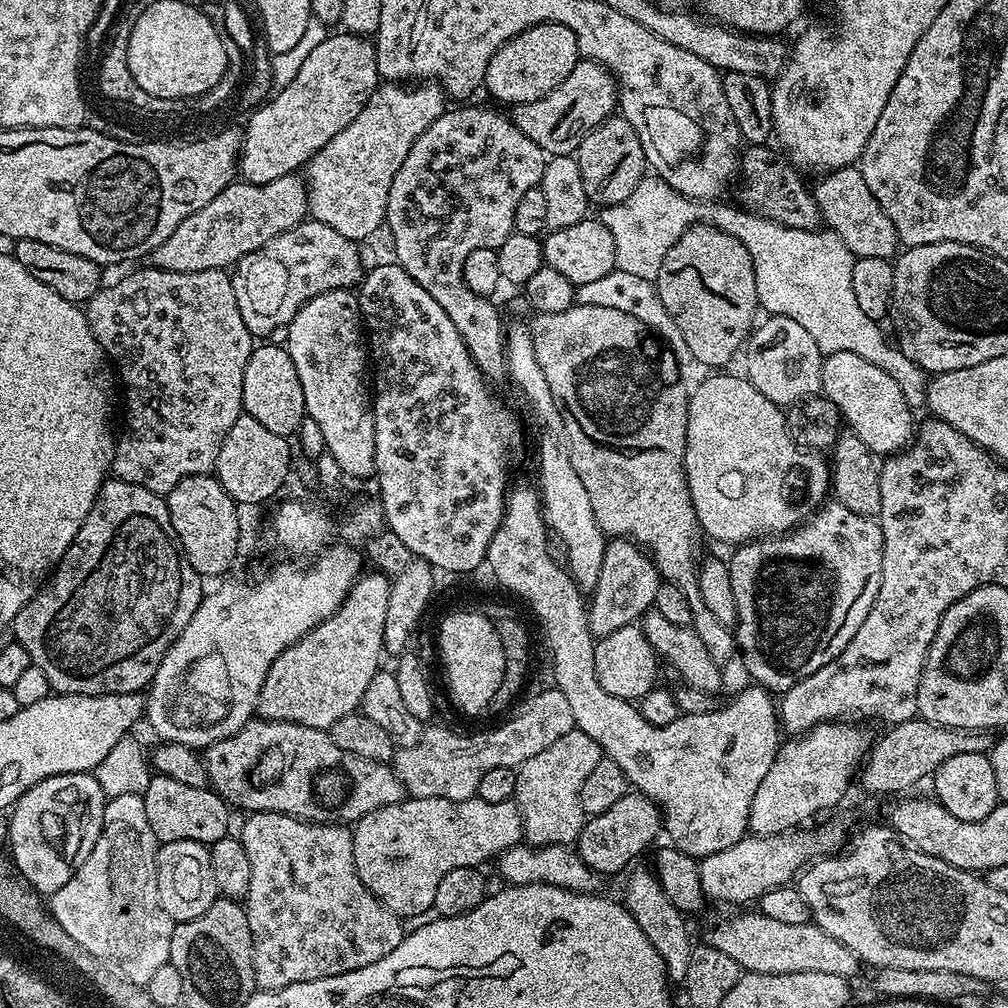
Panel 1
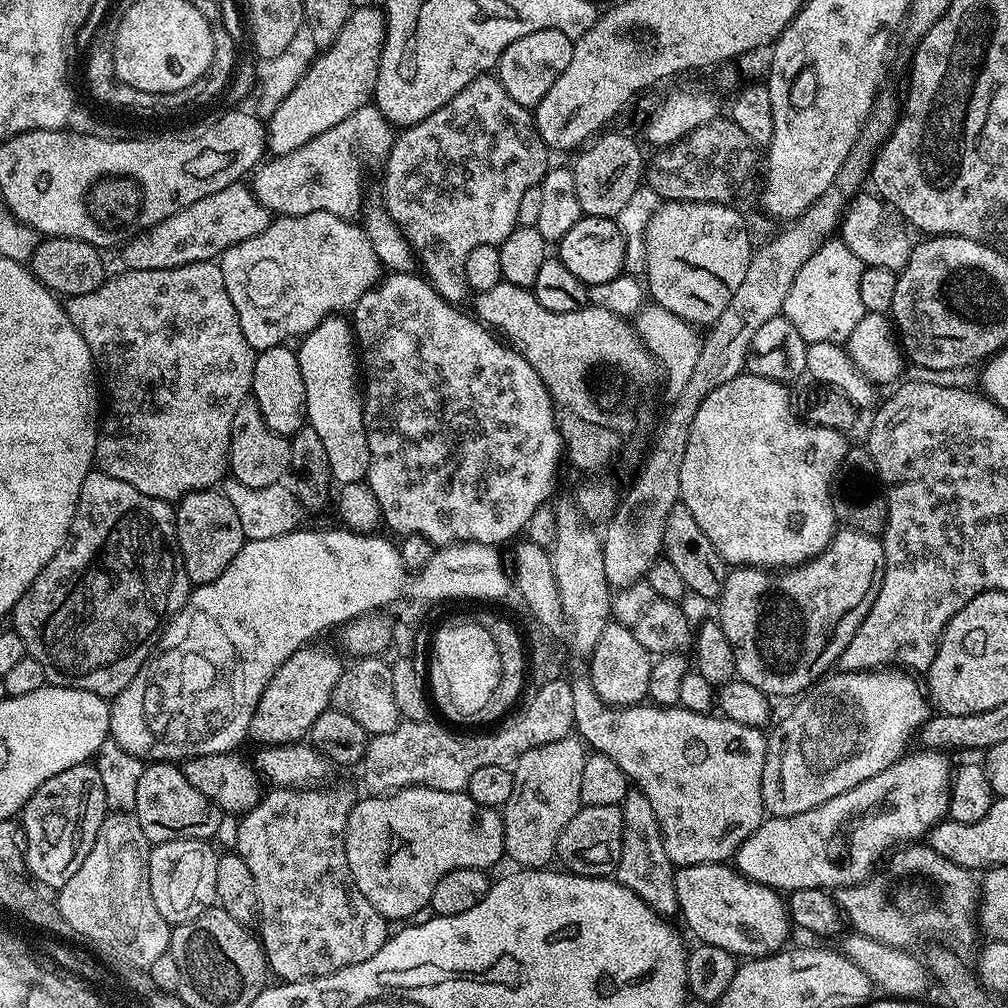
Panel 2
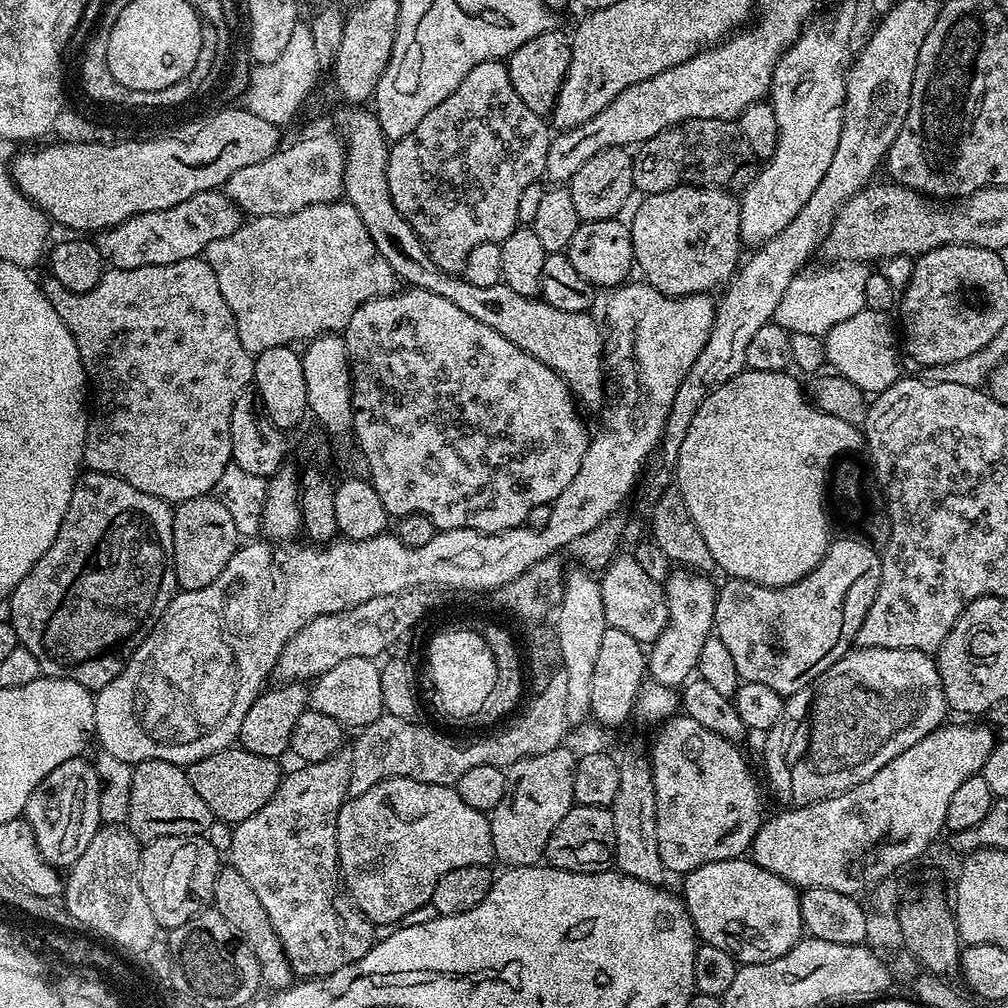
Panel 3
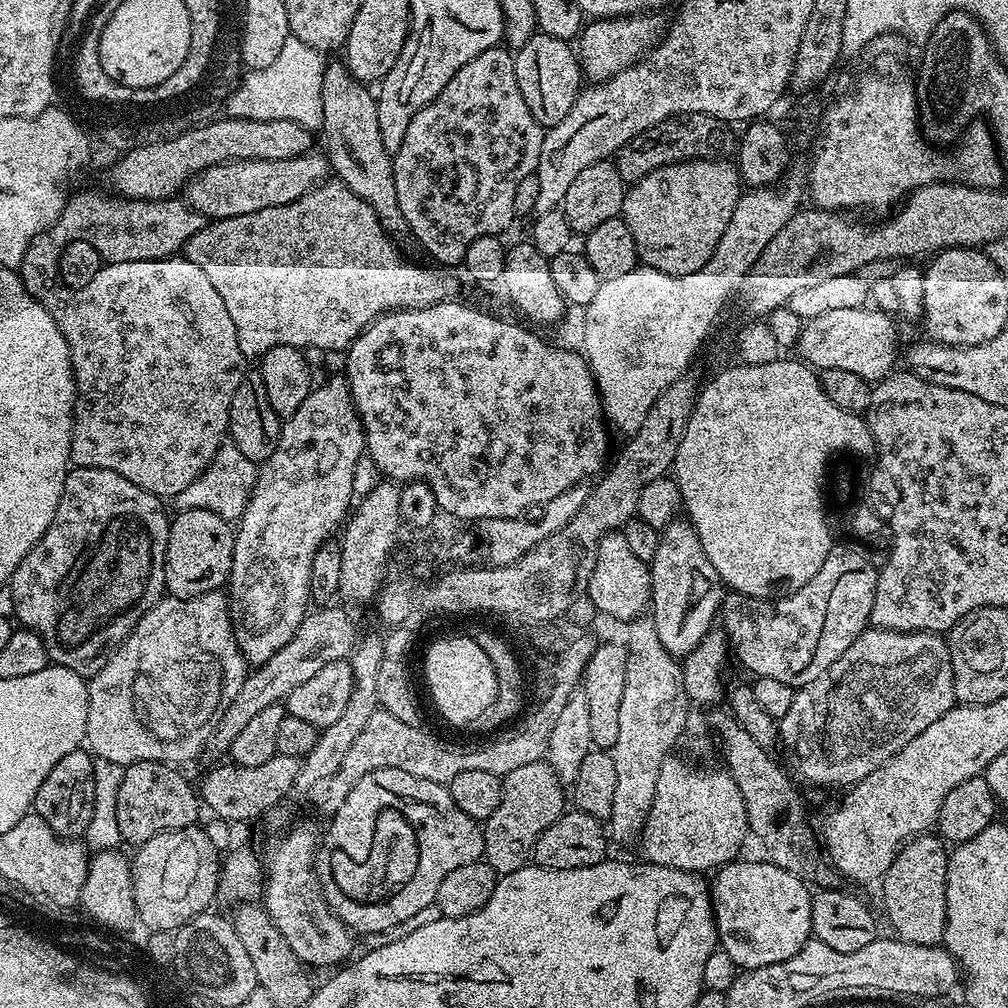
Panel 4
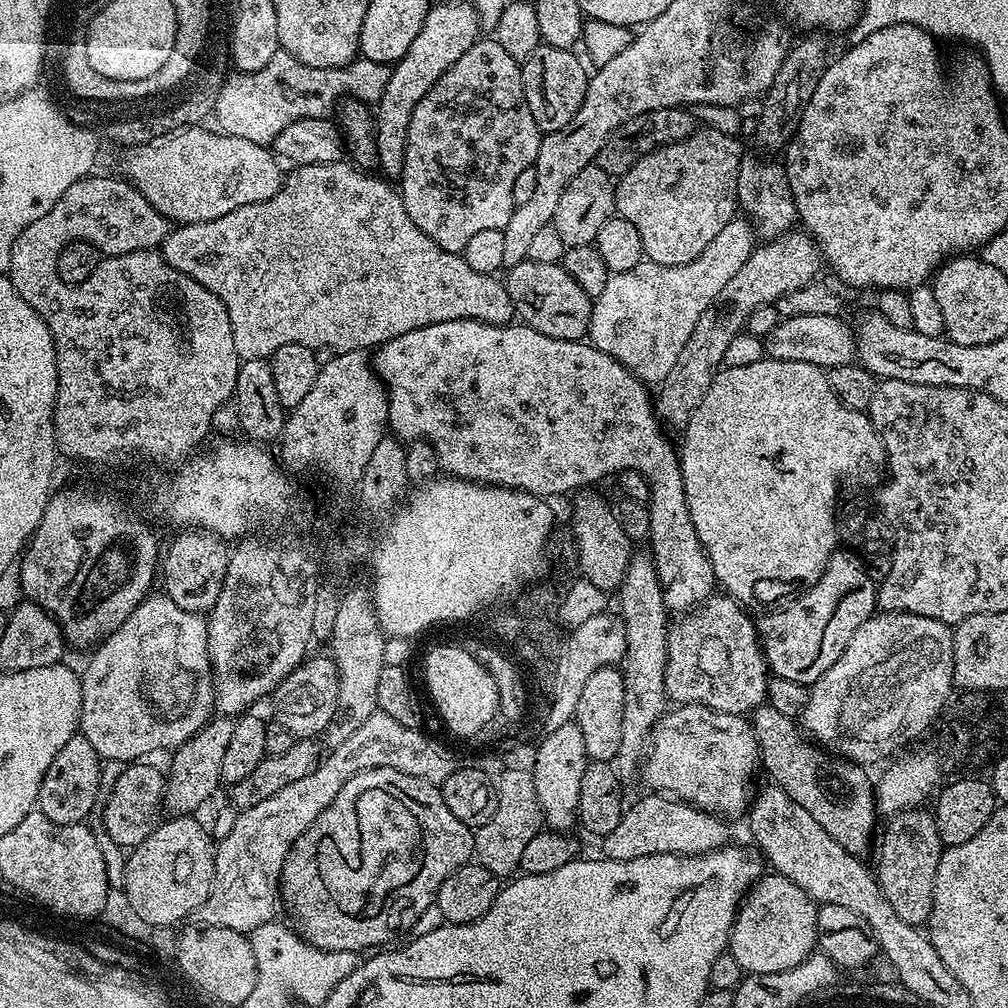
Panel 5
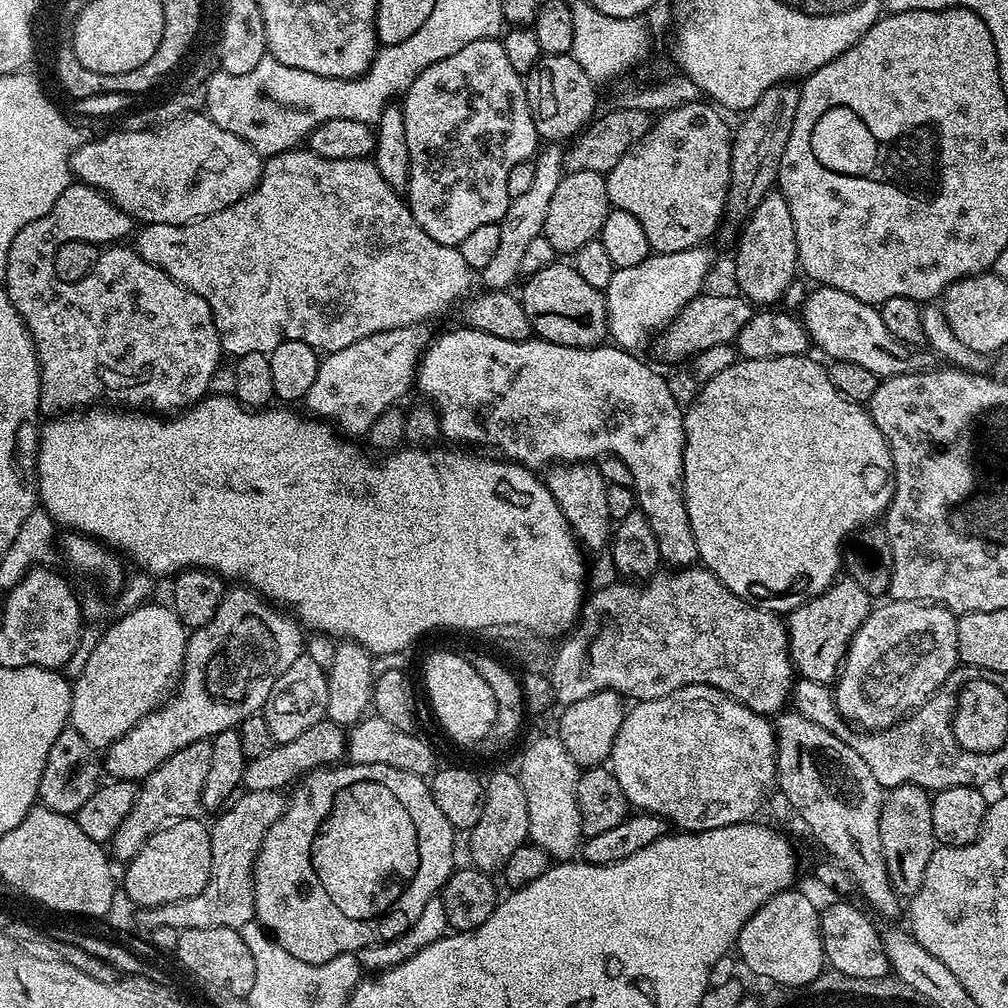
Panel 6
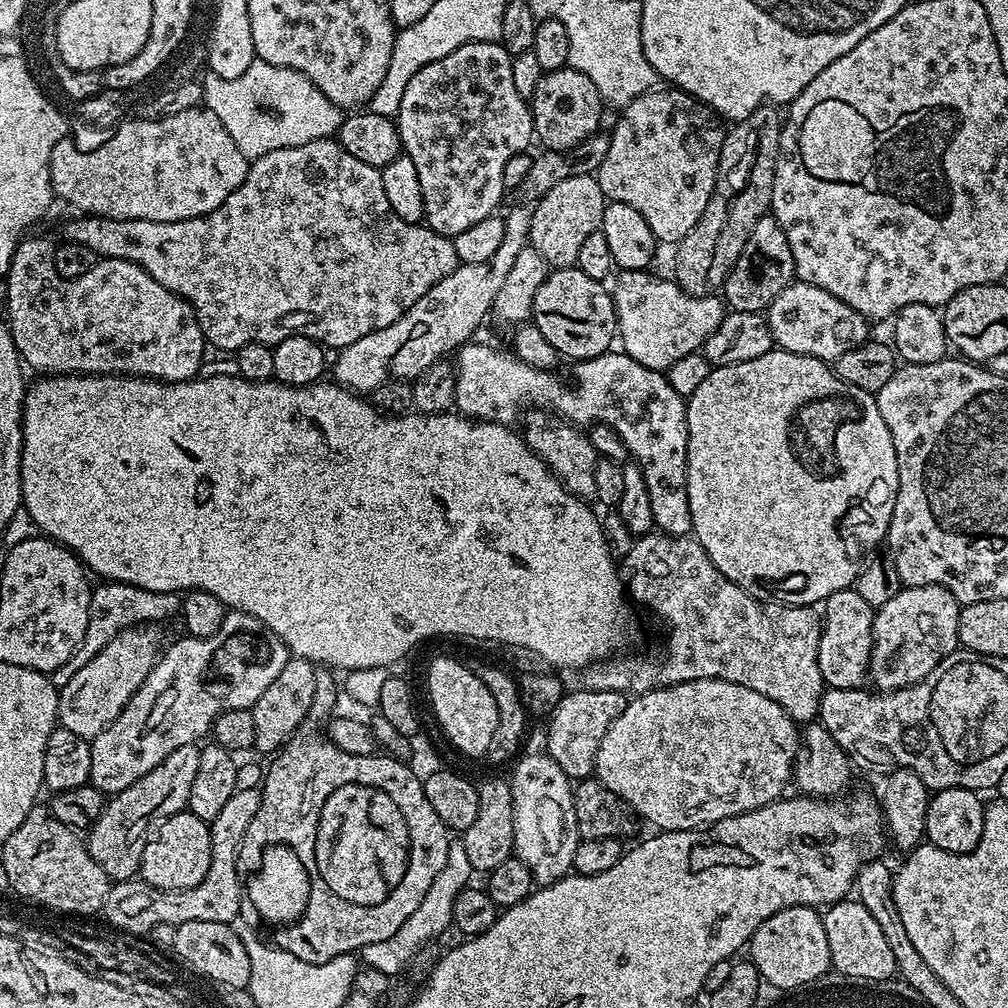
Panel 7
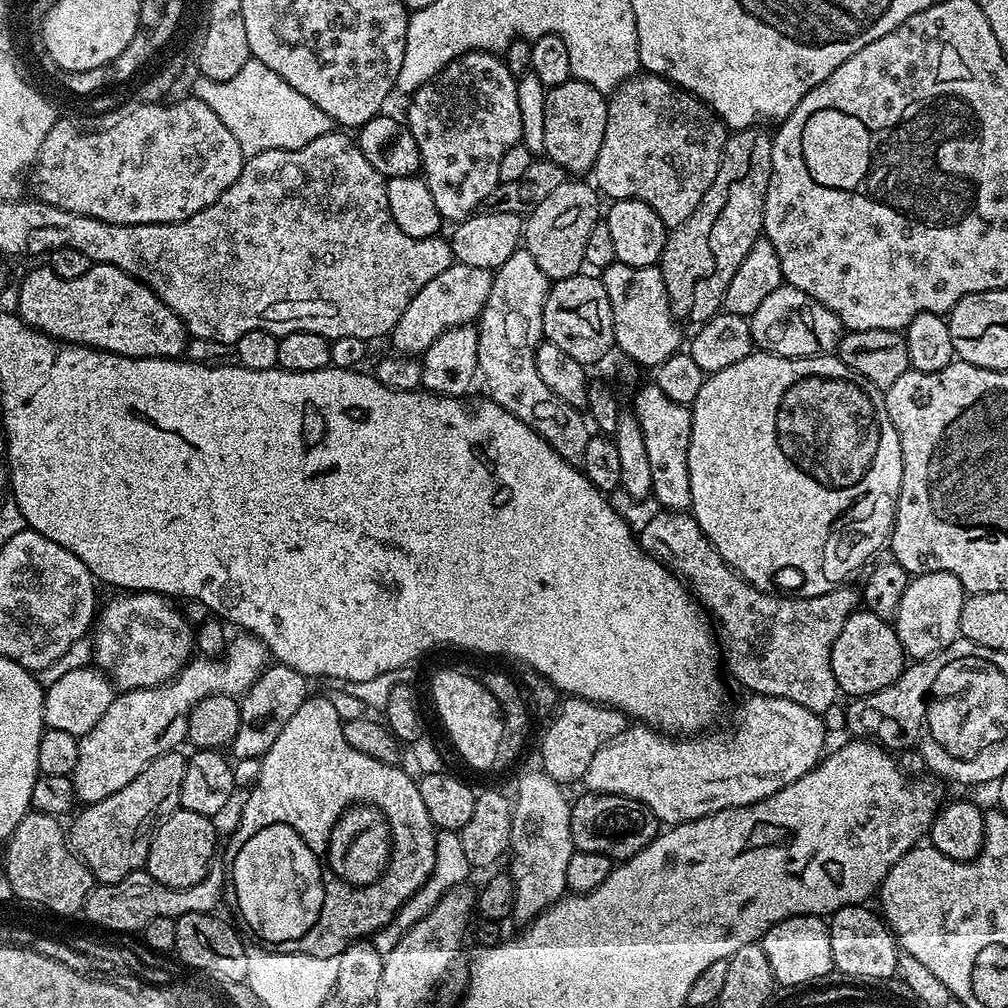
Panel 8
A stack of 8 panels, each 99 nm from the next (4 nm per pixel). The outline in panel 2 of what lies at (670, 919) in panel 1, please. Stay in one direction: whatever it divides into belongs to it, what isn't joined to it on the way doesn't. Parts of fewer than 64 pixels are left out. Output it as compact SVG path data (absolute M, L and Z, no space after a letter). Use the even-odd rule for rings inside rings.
M629 790L622 805L624 810L624 842L620 851L620 860L614 869L615 879L622 886L634 890L646 906L650 906L657 915L663 918L676 916L678 898L674 878L676 873L672 860L666 854L666 846L662 842L662 834L658 826L658 818L654 818L654 810L650 810L650 802L638 790Z

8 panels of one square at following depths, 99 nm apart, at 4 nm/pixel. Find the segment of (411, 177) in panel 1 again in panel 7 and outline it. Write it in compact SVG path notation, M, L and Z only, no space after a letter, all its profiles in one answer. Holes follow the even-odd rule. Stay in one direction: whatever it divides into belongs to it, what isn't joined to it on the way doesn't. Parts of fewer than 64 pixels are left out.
M495 40L463 44L446 54L446 58L422 66L422 70L410 78L406 90L402 90L402 106L394 123L400 132L403 155L408 156L418 170L427 227L449 238L462 234L462 230L482 222L482 218L499 209L496 207L506 195L502 182L506 162L510 162L514 154L528 152L528 143L534 140L532 109L514 86L512 57L503 44Z

